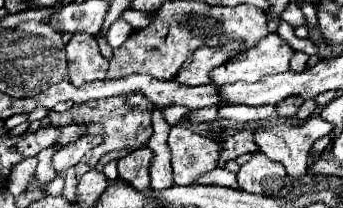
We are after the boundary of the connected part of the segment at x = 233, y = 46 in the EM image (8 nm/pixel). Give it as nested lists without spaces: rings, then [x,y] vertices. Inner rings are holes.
[[[231,40],[223,46],[217,48],[197,48],[191,58],[185,60],[183,68],[177,74],[177,80],[181,84],[189,84],[189,86],[201,86],[201,84],[209,84],[209,74],[213,68],[217,68],[219,64],[223,64],[225,60],[229,60],[231,56],[235,56],[237,52],[243,50],[243,42],[241,40]]]

